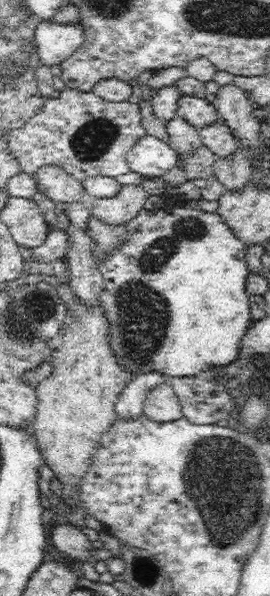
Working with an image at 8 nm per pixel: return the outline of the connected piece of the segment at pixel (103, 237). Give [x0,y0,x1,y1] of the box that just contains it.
[86,215,127,264]

